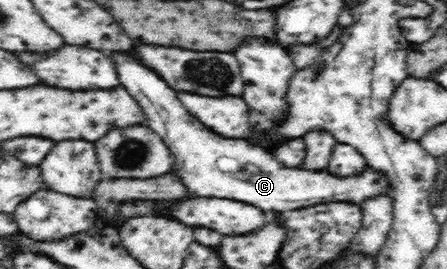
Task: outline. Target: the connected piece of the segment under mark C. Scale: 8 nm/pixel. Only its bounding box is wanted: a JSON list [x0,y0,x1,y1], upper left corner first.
[114,50,391,213]

